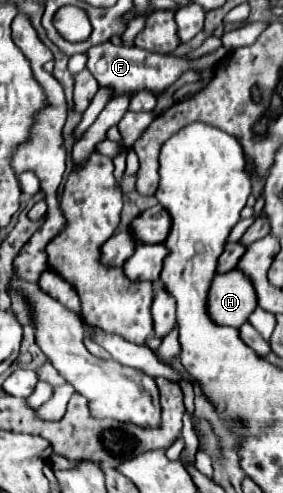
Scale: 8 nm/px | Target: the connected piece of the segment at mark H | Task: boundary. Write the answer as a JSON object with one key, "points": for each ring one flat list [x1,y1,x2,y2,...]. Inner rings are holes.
{"points":[[238,267,216,275,208,295,210,317,220,325,240,327,258,307,258,297,252,279]]}

